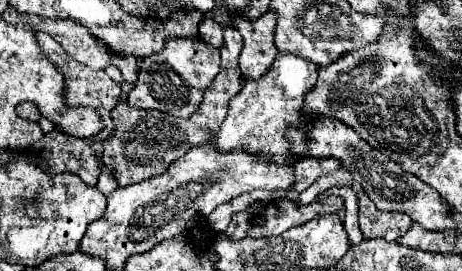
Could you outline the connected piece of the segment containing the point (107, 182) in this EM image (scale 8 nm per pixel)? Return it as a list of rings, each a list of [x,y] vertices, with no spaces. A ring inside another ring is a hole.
[[[100,167],[100,179],[98,179],[98,191],[102,191],[104,195],[108,195],[108,193],[112,193],[116,187],[118,187],[118,183],[116,183],[116,177],[114,177],[114,173],[112,171],[108,171],[108,167]]]

